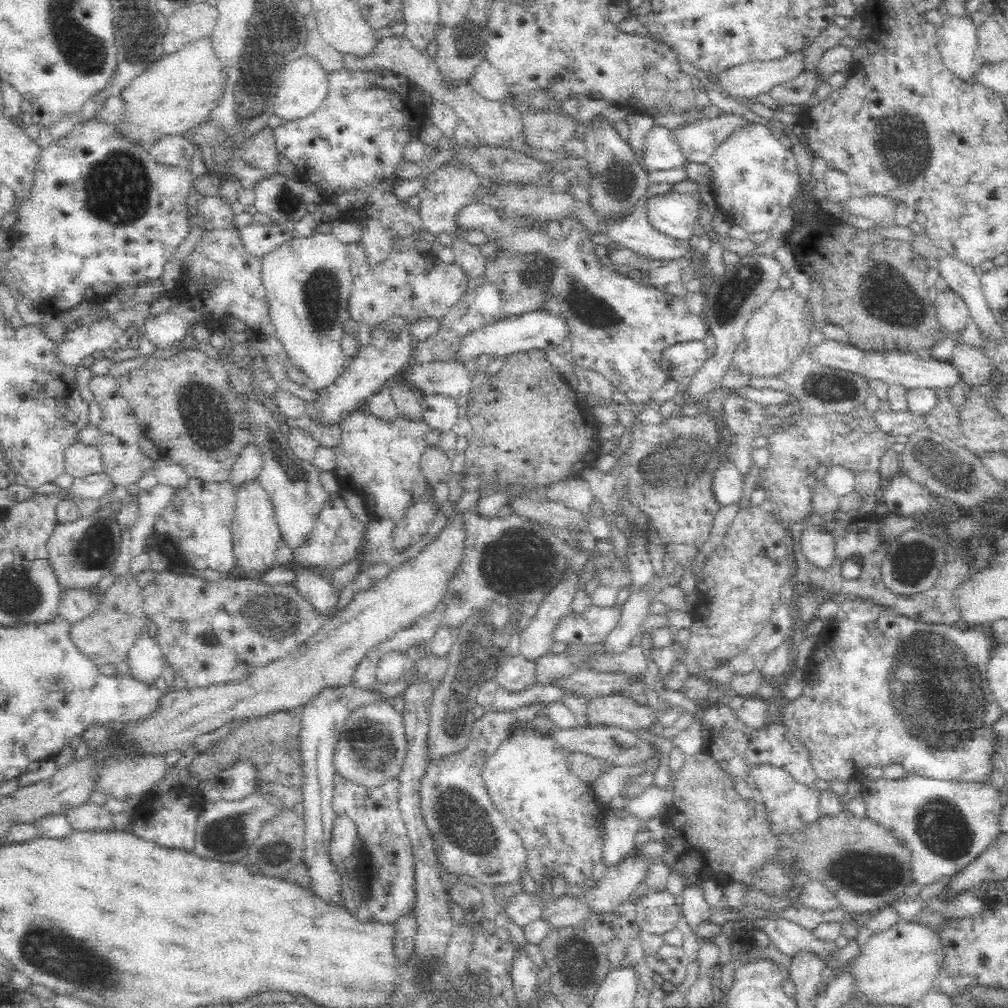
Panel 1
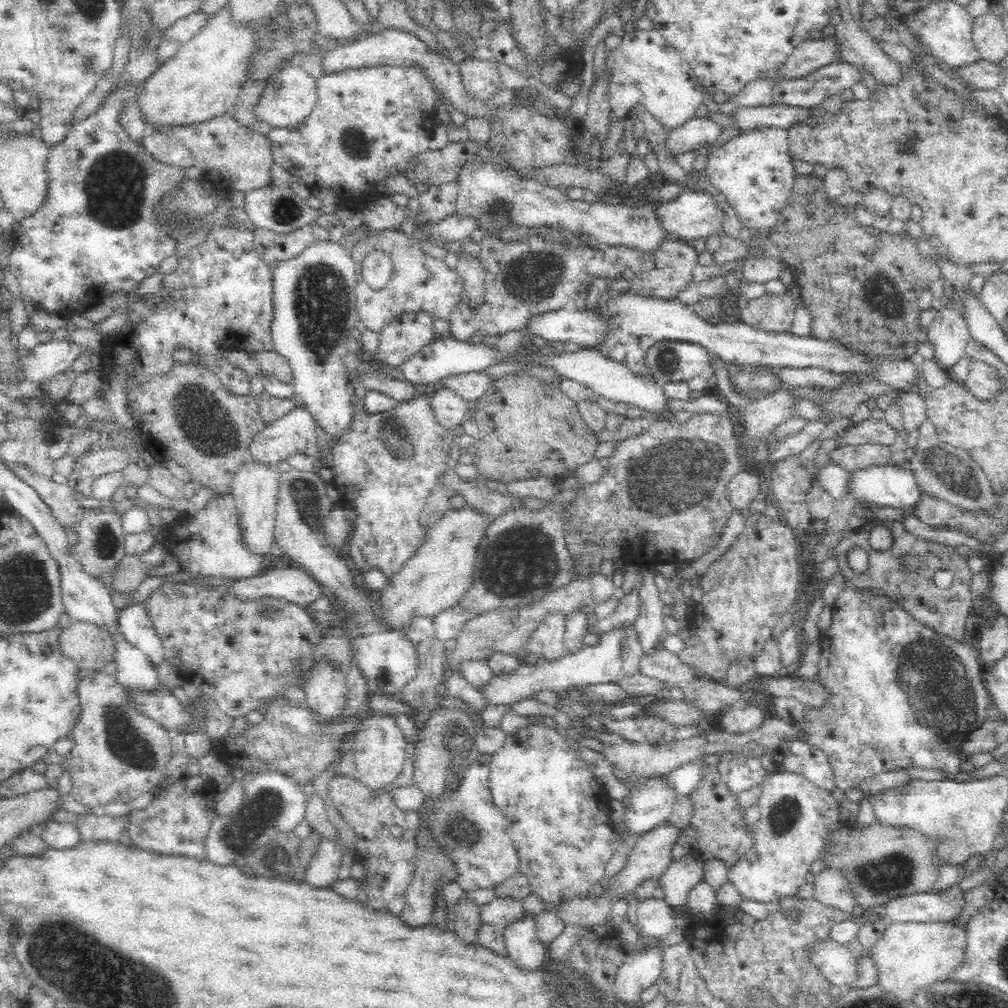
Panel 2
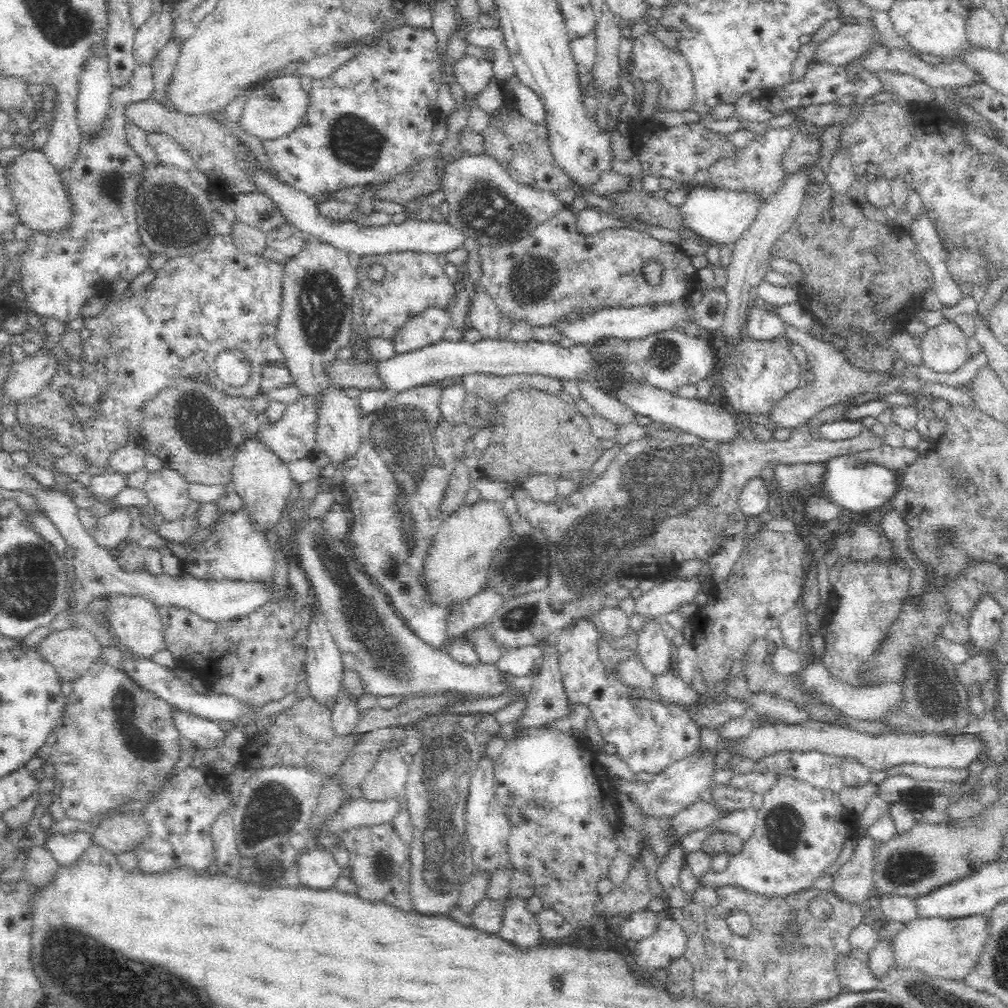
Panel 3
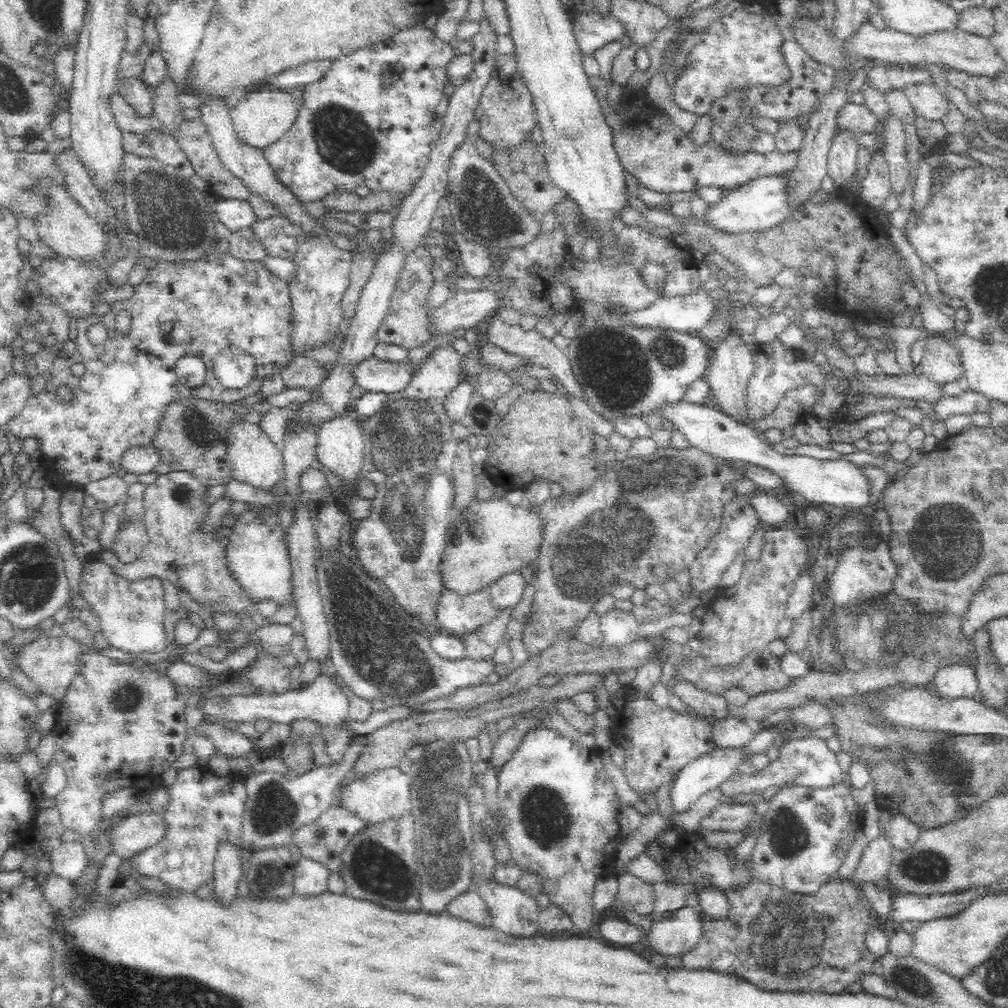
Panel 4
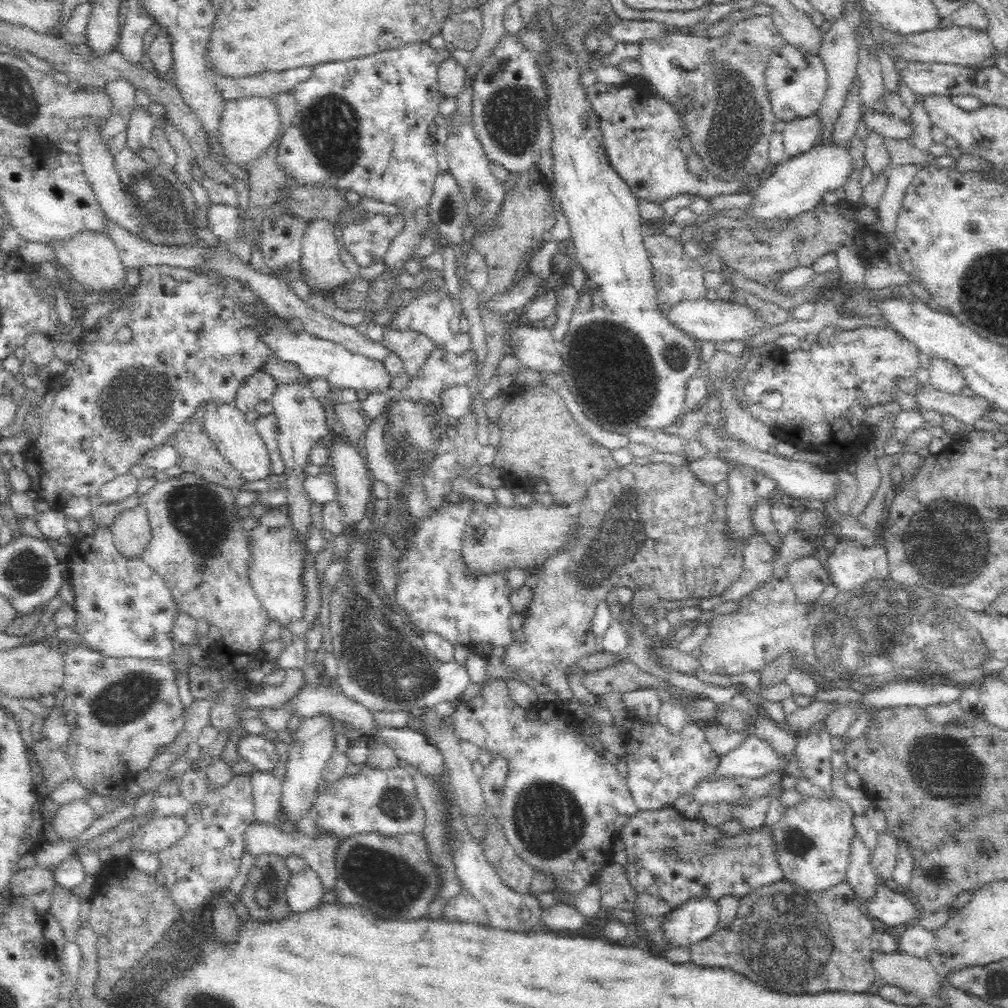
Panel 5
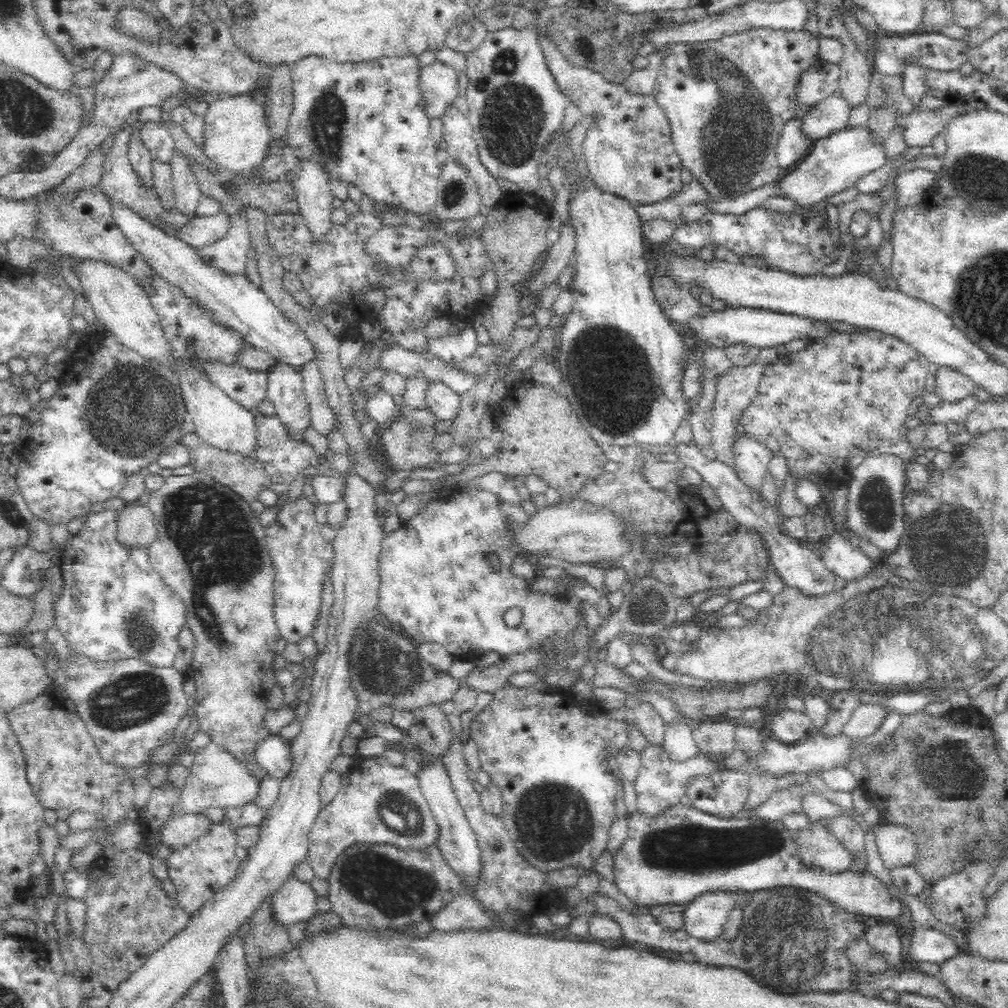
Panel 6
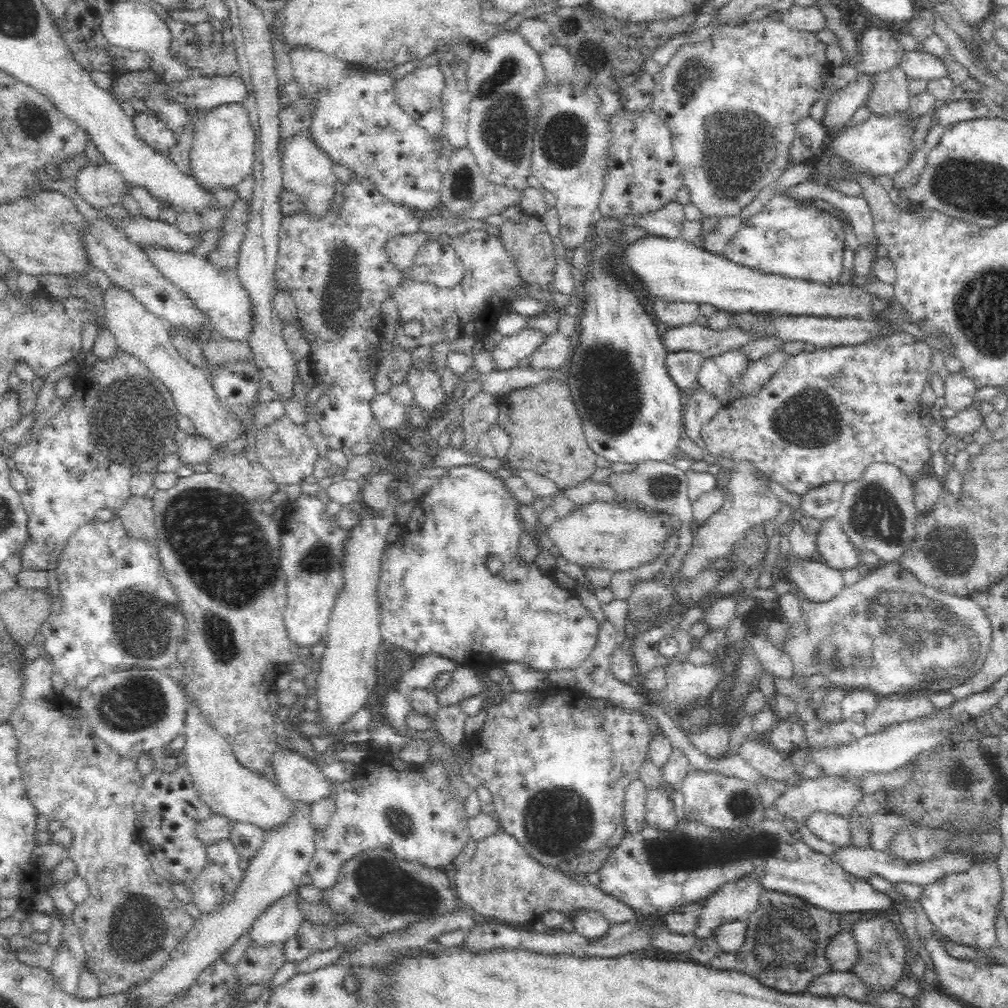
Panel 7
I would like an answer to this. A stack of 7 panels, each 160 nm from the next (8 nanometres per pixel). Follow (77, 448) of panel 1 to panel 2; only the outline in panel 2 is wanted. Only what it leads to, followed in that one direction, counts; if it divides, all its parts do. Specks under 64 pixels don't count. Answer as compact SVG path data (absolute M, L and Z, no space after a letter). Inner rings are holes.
M88 448L80 454L68 474L68 484L84 495L90 496L90 484L99 476L122 470L127 464L127 456L116 450Z

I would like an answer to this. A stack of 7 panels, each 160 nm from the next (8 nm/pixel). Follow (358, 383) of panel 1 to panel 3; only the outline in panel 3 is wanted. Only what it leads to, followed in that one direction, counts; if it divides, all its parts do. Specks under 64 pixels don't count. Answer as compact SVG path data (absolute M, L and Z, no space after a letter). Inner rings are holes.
M428 307L403 320L390 336L396 355L424 348L442 339L445 329L450 326L449 313L448 310Z

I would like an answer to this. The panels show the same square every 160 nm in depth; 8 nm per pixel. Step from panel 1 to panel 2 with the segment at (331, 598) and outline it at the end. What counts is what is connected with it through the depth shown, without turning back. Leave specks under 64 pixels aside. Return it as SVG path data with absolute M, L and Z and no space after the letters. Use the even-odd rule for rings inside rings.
M291 562L286 568L268 567L255 577L241 578L236 583L226 585L230 585L232 589L238 590L239 594L248 594L250 597L260 594L282 594L284 598L293 600L305 607L314 604L322 596L322 590L324 590L324 586L315 576L309 573L309 570L295 568L291 565Z

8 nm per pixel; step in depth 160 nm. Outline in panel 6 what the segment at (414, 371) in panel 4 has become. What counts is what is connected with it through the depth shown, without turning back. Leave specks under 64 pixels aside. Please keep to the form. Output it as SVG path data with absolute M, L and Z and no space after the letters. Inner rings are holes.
M104 191L104 197L108 201L114 222L132 246L147 260L147 264L159 270L159 273L170 282L175 282L186 295L191 295L203 308L211 311L214 319L239 330L250 346L271 354L278 362L290 365L299 374L303 374L308 365L314 367L319 365L322 354L315 349L315 343L307 337L305 330L298 323L287 318L264 291L244 277L226 275L216 268L204 265L194 255L192 247L187 242L178 236L164 233L114 194L107 194L107 191Z

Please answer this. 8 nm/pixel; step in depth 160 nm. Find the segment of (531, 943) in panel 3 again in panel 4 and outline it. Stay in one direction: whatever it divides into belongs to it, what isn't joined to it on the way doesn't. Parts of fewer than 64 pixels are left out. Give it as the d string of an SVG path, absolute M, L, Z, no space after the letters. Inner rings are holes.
M495 881L490 886L482 886L479 894L488 903L495 930L516 938L535 937L540 932L538 914L541 908L526 892Z

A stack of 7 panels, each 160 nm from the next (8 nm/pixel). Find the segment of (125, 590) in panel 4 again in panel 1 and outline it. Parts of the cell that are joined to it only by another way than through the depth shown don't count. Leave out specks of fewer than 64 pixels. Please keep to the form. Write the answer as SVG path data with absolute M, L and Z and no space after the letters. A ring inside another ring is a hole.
M147 630L128 651L127 657L127 665L130 667L128 674L138 682L154 685L161 677L163 652L157 641L148 635Z

